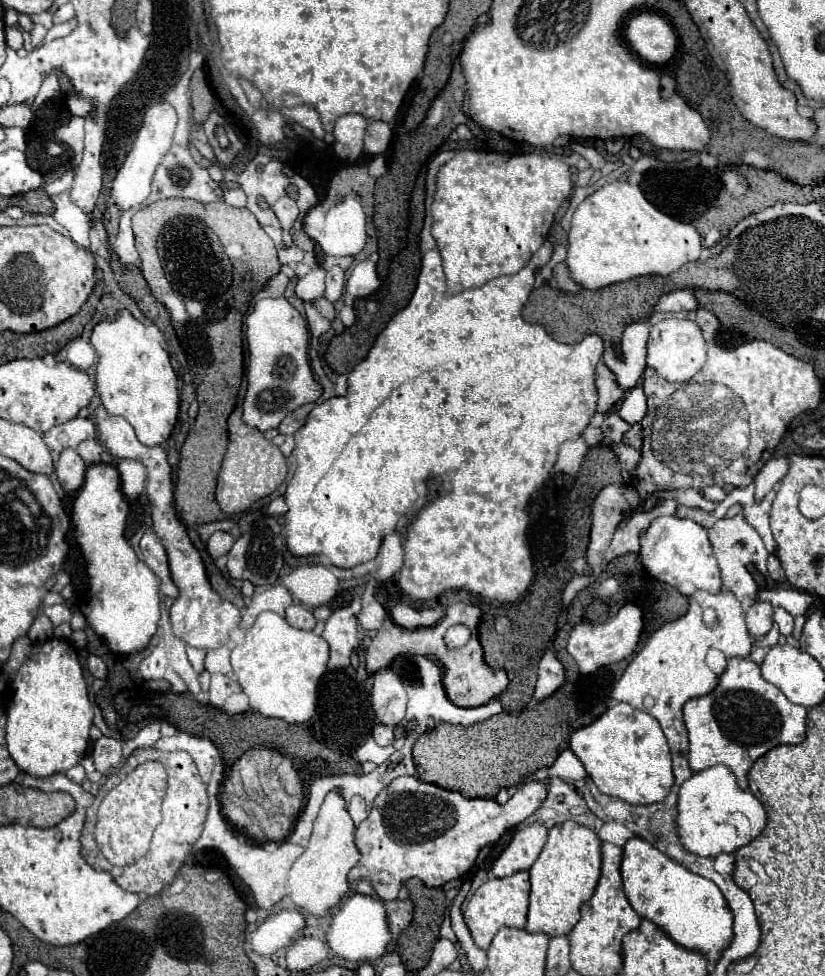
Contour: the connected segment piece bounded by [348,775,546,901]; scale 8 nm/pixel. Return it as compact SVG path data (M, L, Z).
M396 777L374 801L382 817L368 817L356 829L356 845L362 857L348 879L365 880L374 887L370 896L384 901L397 899L400 887L410 877L418 877L426 887L442 887L466 875L482 847L498 841L506 829L526 821L544 799L546 787L540 781L526 781L506 805L500 805L496 799L468 799L458 791L424 783L418 777Z

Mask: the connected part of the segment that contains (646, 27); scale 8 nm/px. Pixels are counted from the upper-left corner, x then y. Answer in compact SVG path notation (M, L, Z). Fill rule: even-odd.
M638 13L626 27L630 45L642 59L654 65L662 65L672 59L676 51L676 35L670 23L654 13Z

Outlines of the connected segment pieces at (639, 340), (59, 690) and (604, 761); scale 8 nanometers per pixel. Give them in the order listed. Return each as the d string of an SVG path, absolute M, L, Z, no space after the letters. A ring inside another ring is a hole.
M646 321L632 323L624 331L620 353L616 353L610 347L604 351L604 365L616 375L616 381L624 391L632 389L638 383L646 367L648 333L650 333L650 325Z
M56 637L36 645L26 663L16 673L16 679L12 683L12 703L8 707L6 741L18 769L32 777L50 777L78 765L90 744L92 719L94 711L88 698L87 684L76 649L68 641Z
M612 690L607 701L607 711L602 717L572 733L570 749L582 761L590 779L604 795L618 797L632 805L664 801L672 789L674 773L668 741L660 723L646 711L634 709L624 701L616 701Z

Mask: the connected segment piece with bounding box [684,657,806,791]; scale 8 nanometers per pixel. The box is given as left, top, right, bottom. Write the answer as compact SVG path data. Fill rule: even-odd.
M734 657L728 661L728 667L722 673L720 683L714 691L718 693L718 723L716 723L716 695L714 693L698 697L698 699L690 699L684 705L684 723L690 733L690 755L688 755L690 769L704 771L712 765L722 763L736 775L738 785L746 791L748 789L746 775L758 757L762 757L764 753L768 753L776 745L782 745L782 743L796 745L796 743L804 741L804 737L806 737L806 707L788 701L786 695L778 687L774 687L772 683L768 683L760 675L758 663L754 663L752 659L742 659L742 657Z

